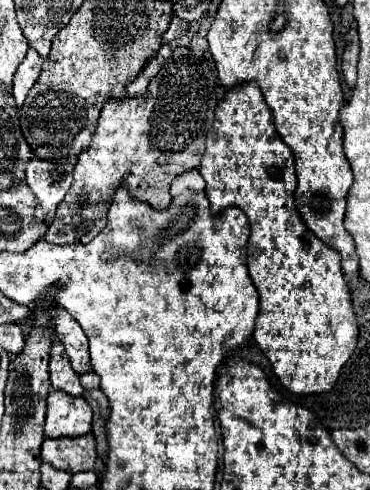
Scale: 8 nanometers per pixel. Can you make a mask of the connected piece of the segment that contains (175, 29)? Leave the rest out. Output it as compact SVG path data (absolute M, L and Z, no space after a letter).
M172 17L168 31L162 35L162 43L168 43L168 41L172 41L172 39L180 39L180 37L186 33L186 29L188 29L186 21L182 21L180 17Z

